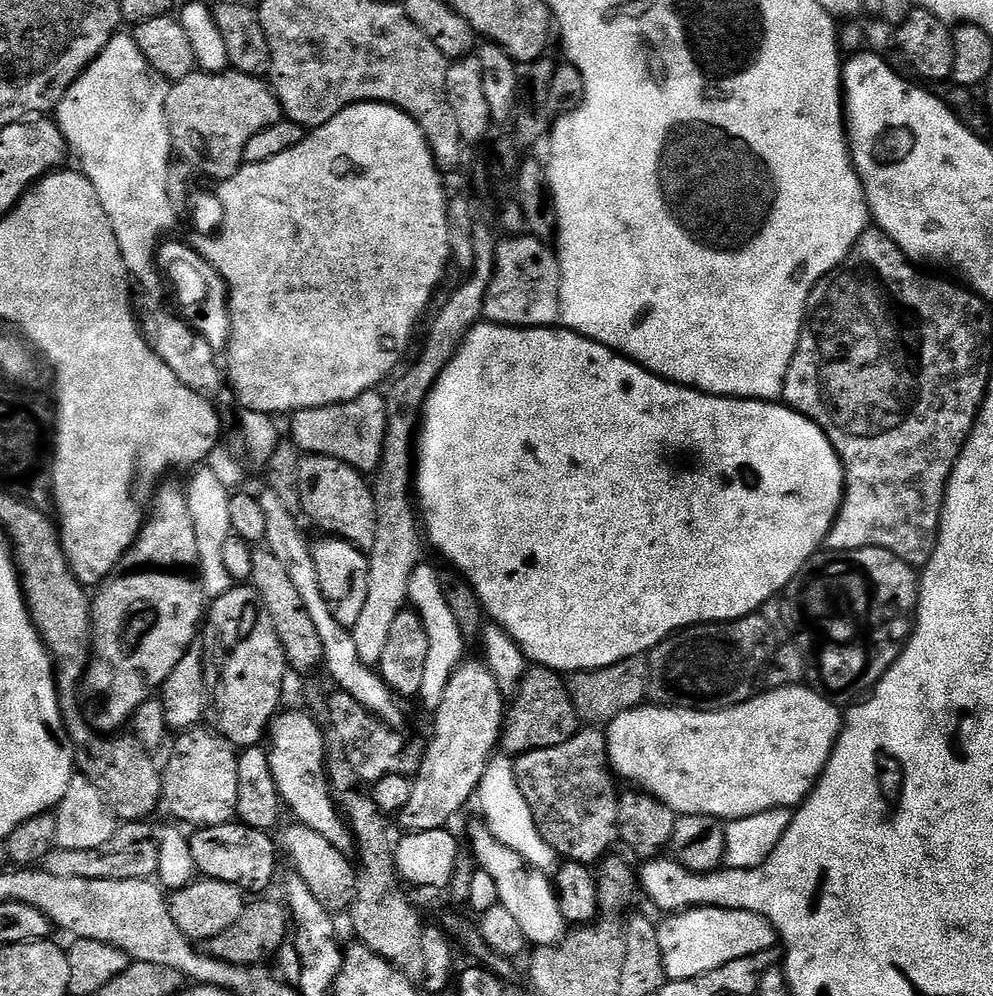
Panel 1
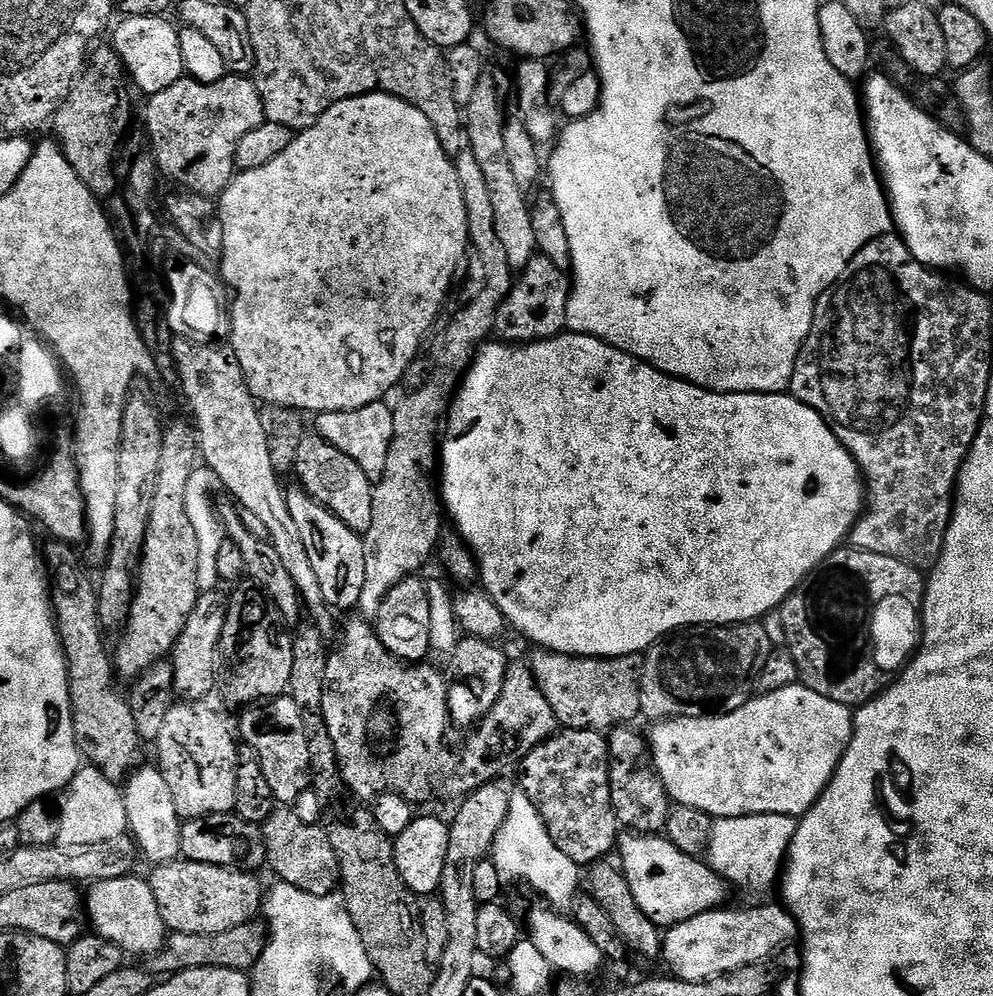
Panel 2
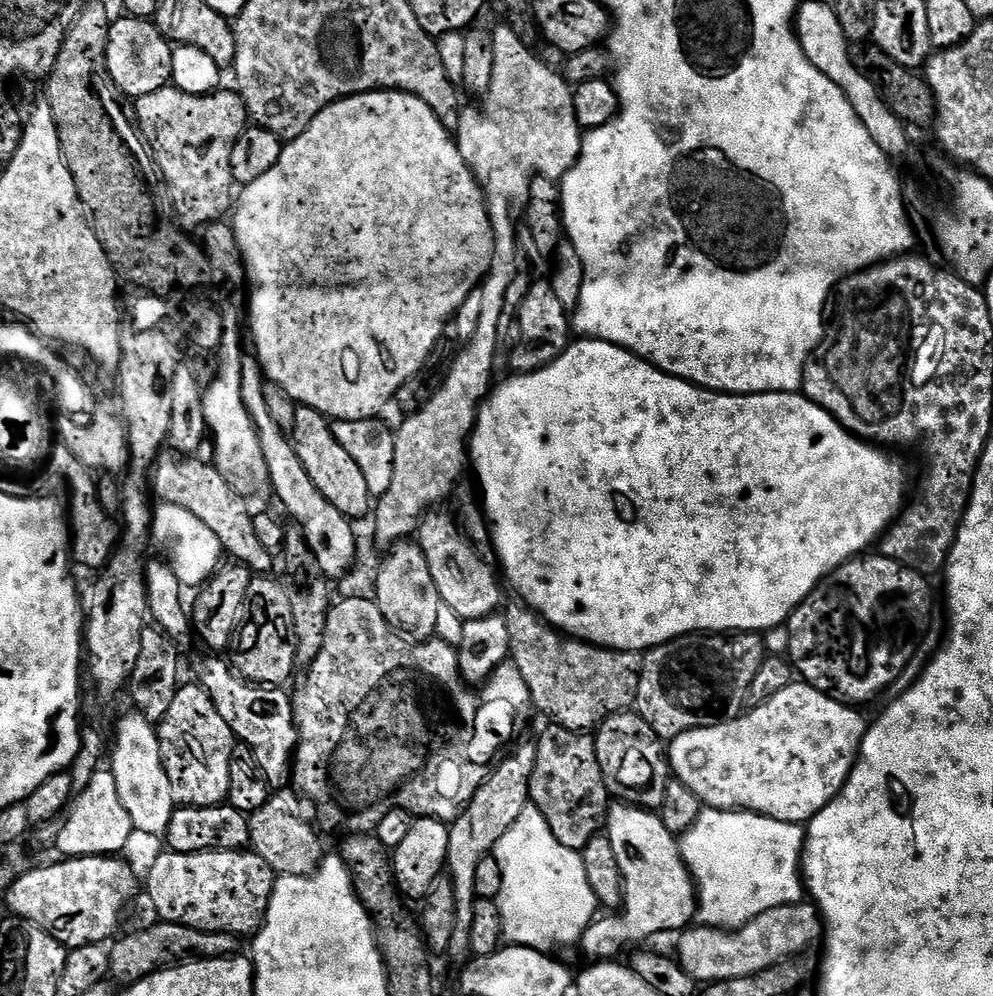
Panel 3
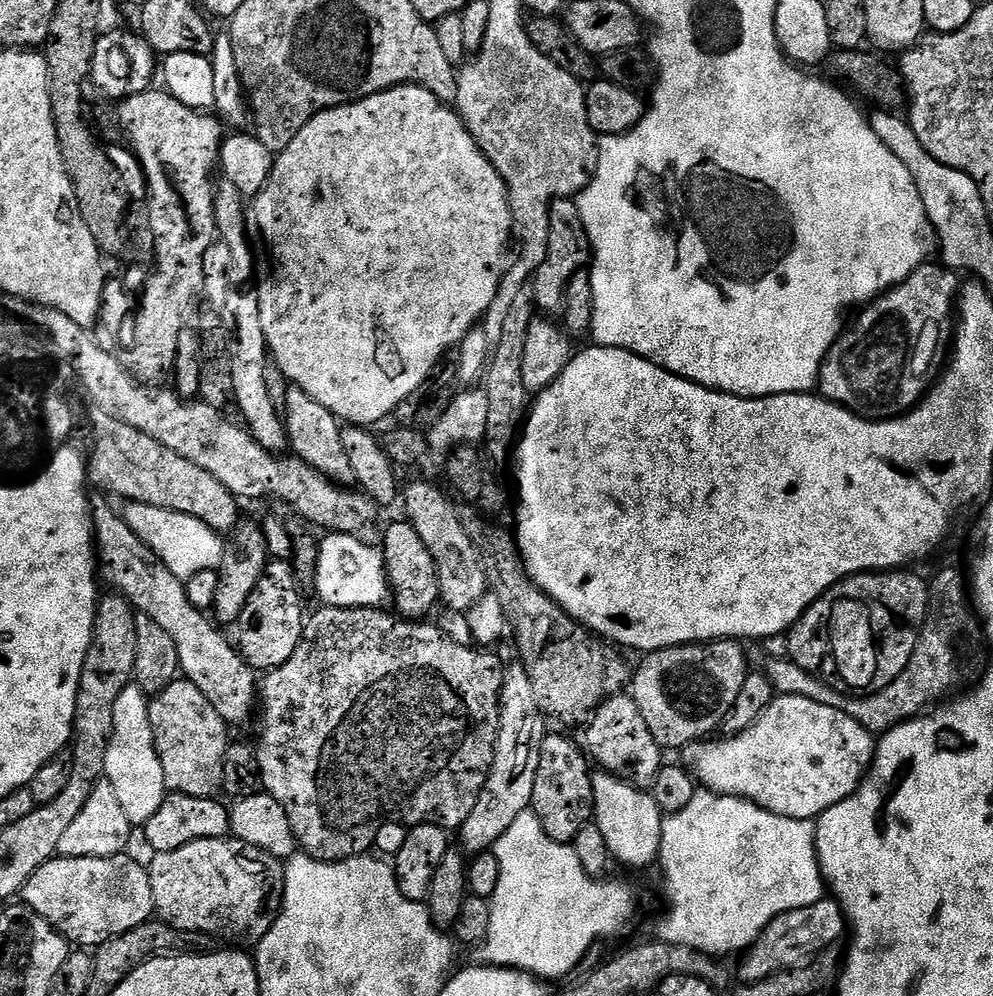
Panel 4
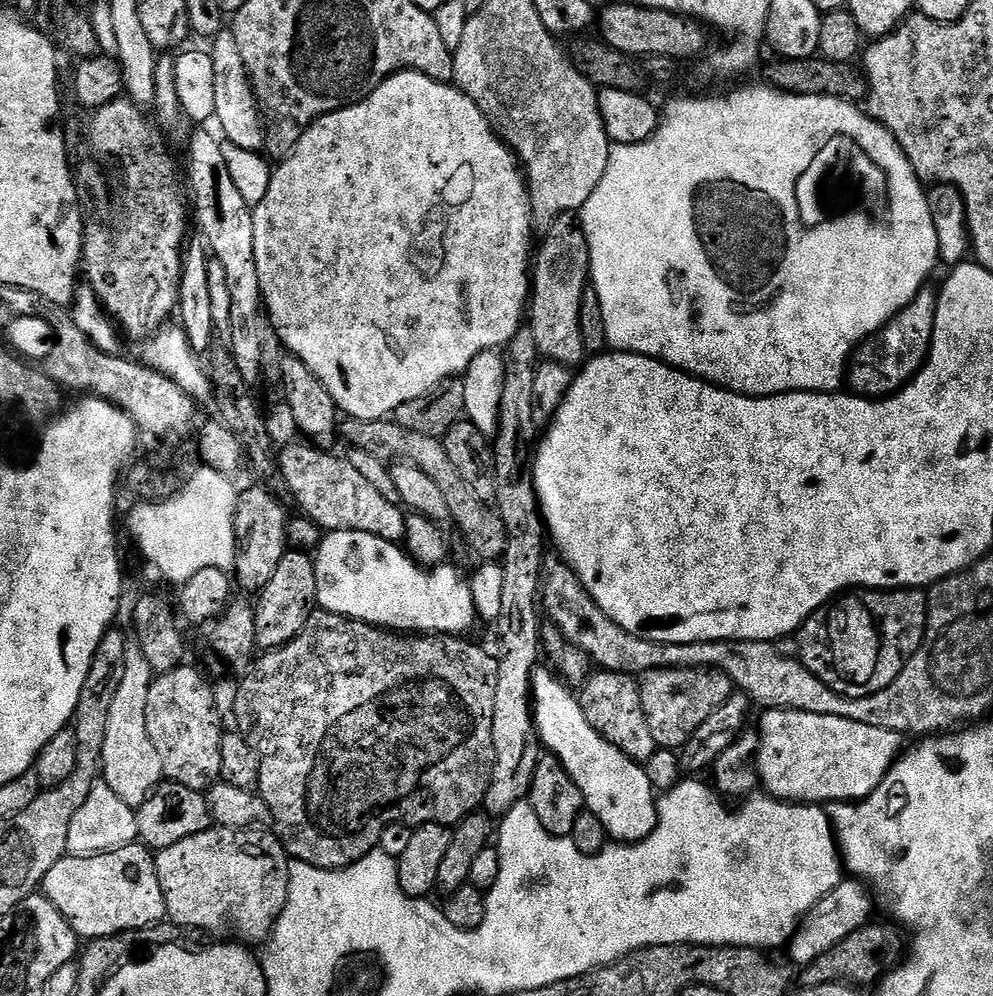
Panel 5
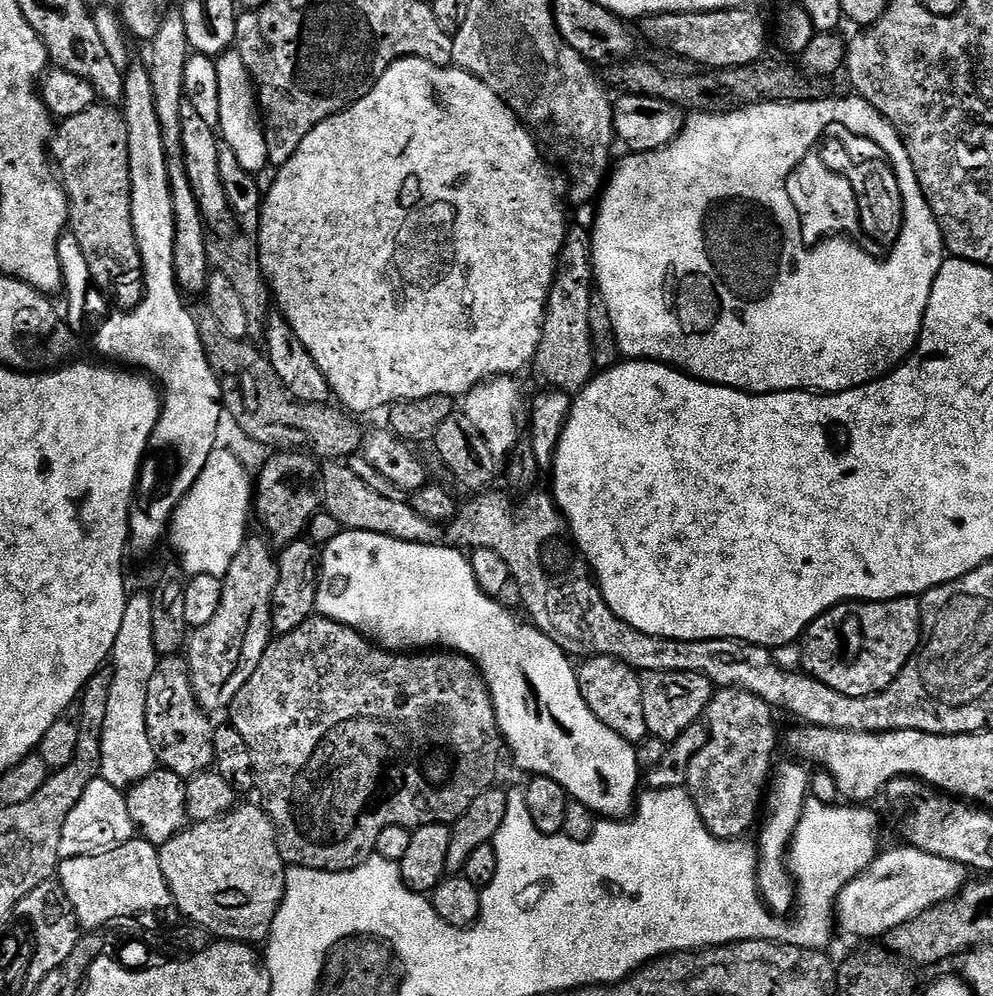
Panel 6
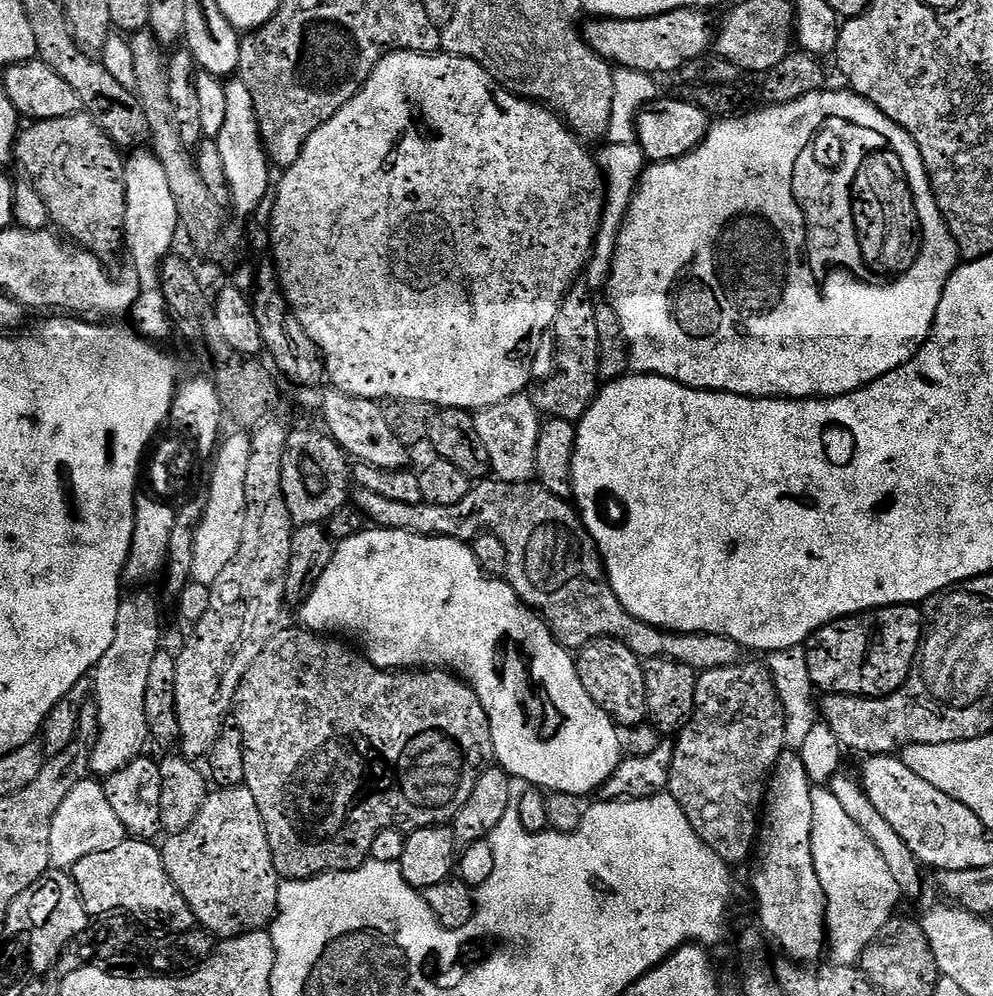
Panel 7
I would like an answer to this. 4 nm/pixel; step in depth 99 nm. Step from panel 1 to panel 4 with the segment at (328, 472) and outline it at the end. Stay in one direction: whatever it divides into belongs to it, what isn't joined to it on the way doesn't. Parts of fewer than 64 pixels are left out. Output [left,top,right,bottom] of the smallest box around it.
[283,386,356,486]

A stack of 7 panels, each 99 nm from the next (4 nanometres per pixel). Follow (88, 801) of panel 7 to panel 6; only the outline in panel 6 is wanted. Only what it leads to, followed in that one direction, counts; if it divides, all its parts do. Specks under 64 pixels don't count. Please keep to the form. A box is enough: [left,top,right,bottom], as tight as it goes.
[58,778,136,860]

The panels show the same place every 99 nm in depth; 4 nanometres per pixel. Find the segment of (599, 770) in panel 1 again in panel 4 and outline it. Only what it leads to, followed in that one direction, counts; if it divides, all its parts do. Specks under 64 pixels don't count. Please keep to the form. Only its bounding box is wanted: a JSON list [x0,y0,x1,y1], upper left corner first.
[531,735,594,844]

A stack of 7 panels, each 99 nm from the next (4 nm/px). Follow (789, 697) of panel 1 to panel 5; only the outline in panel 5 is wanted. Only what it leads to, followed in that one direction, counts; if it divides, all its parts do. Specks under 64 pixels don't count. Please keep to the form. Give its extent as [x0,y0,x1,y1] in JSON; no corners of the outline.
[754,708,905,804]

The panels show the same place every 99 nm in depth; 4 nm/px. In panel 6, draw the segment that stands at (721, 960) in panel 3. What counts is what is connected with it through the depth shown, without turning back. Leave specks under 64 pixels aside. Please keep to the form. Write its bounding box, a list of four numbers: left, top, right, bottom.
[835,846,970,937]

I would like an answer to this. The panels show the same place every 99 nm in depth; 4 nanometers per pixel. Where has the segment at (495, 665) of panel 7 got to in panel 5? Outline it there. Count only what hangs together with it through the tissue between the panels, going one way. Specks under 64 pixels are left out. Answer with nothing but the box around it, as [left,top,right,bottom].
[314,532,657,844]

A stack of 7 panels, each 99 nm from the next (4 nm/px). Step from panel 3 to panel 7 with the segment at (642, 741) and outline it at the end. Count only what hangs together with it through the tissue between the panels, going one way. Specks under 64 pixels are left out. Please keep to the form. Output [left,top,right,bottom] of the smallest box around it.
[574,636,648,729]

